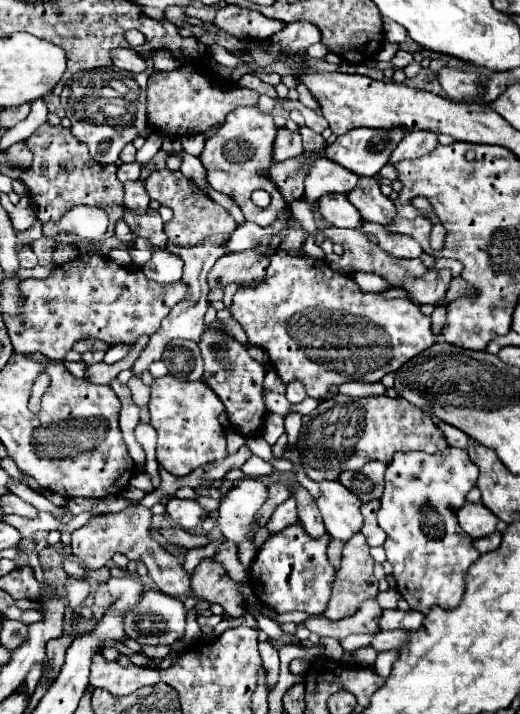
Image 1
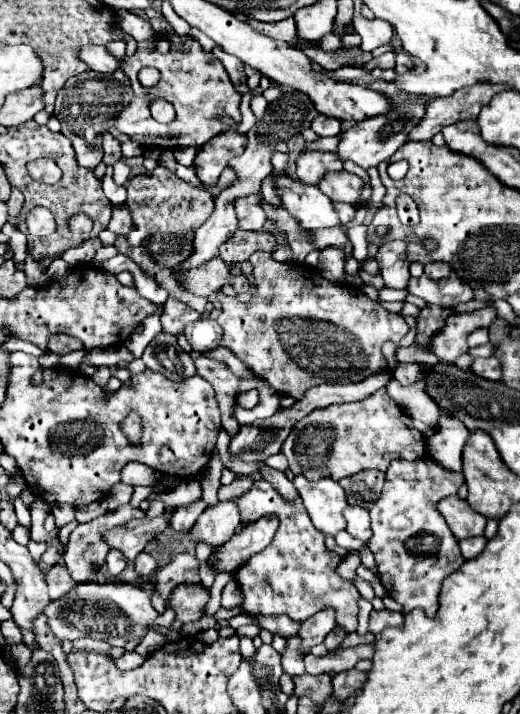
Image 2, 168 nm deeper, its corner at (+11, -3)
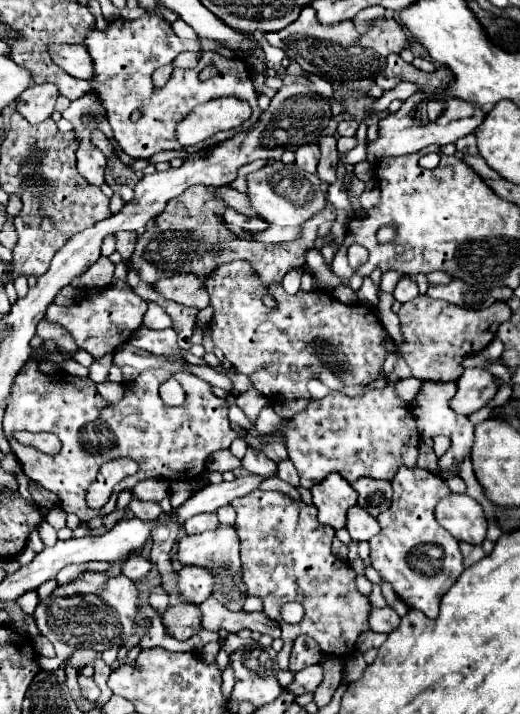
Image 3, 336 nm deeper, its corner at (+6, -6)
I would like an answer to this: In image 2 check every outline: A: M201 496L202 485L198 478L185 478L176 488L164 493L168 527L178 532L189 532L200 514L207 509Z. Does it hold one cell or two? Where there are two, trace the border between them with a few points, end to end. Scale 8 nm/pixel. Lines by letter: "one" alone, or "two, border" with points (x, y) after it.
A: two, border (200, 498), (191, 503), (181, 504), (167, 513)

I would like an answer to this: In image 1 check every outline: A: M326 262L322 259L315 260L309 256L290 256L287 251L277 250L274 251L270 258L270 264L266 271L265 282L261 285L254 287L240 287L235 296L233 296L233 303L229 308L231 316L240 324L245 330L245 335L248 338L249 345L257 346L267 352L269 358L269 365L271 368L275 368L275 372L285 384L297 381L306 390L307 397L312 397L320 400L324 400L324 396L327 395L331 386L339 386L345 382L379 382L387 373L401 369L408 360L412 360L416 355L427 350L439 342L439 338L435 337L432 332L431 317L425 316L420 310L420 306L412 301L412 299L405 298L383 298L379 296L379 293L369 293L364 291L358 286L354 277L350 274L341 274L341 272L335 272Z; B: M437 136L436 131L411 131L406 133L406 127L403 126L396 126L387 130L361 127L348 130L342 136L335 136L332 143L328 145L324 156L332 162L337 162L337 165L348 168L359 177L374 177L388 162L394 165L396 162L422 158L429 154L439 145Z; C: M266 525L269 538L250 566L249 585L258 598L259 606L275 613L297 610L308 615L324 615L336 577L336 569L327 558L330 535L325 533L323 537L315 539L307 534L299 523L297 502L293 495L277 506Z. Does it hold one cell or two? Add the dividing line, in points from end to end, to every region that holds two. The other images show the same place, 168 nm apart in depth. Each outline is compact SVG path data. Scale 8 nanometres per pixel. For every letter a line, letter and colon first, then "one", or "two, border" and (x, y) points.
A: one
B: two, border (406, 133), (391, 153), (390, 162)
C: two, border (298, 522), (287, 525), (280, 531), (269, 535)

